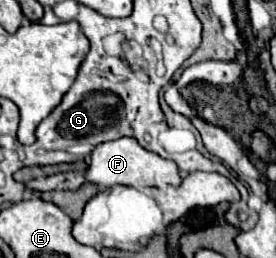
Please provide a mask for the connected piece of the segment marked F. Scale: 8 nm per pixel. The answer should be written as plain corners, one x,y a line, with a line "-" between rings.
121,137
115,141
99,143
91,153
91,165
85,173
85,179
99,187
129,185
129,187
161,187
161,189
165,189
165,187
181,185
177,163
163,159
153,151
147,151
133,137

